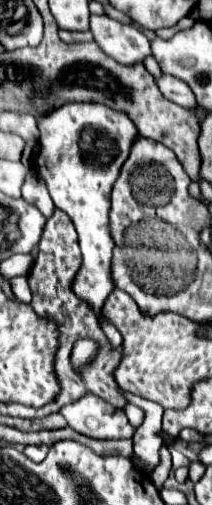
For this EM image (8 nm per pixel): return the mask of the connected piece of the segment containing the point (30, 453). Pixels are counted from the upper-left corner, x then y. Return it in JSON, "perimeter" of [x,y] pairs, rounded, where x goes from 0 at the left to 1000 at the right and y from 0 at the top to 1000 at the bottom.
{"perimeter":[[[127,881],[108,897],[127,897],[127,905],[146,913],[203,913],[212,901],[222,901],[222,893],[231,893],[222,881]]]}

